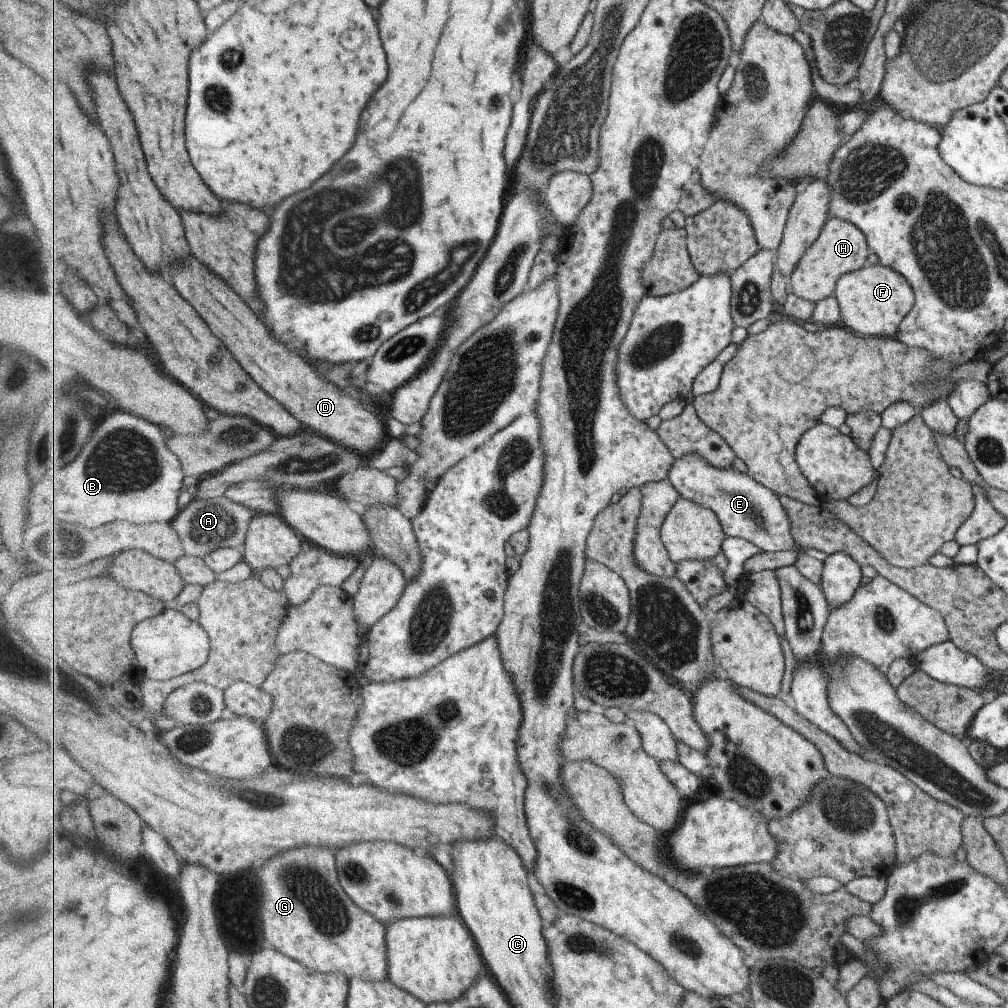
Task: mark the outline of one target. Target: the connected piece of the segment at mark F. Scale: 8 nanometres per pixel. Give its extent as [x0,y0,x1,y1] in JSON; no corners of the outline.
[832,264,914,338]

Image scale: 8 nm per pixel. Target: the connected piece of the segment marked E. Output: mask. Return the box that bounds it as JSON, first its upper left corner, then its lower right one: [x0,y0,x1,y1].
[668,453,801,554]

